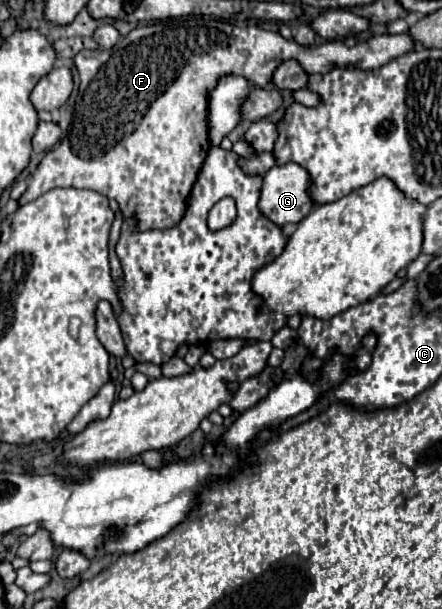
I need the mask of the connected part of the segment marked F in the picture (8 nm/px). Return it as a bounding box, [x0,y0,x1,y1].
[18,17,414,231]

